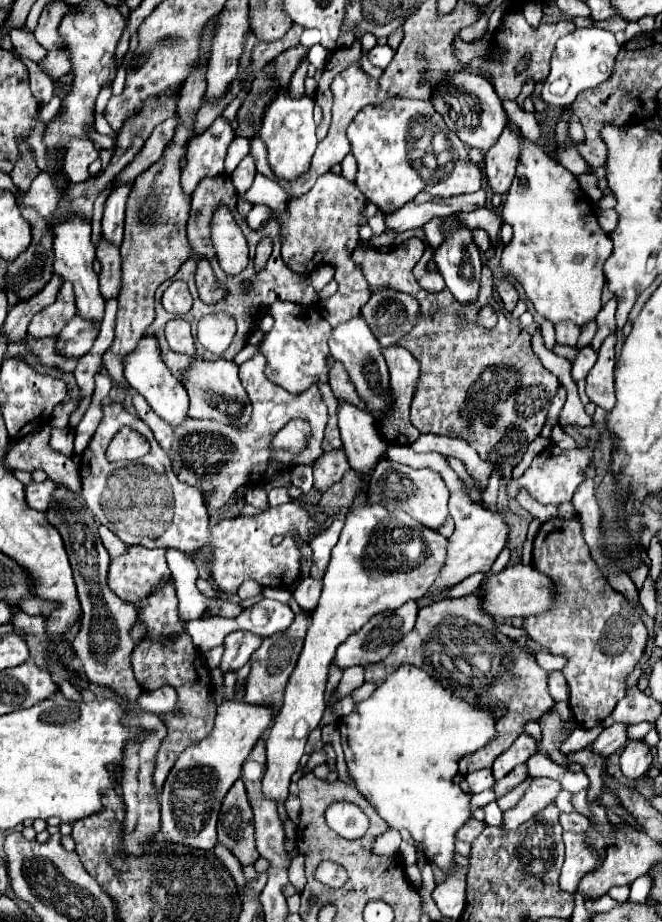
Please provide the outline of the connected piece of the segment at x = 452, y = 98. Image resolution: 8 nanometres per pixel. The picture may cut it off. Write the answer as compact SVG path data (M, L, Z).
M455 71L447 75L445 81L437 85L435 95L431 97L431 103L435 111L441 115L479 115L479 125L477 127L459 127L457 131L471 131L471 147L479 147L483 153L487 153L495 141L499 139L503 127L505 127L505 109L501 105L501 99L497 97L493 85L483 79L481 75L475 75L471 71Z

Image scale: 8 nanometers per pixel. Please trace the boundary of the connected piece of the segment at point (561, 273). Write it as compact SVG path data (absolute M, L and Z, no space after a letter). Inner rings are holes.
M523 137L517 173L501 213L503 221L513 225L513 239L503 247L501 267L519 283L535 311L553 323L569 319L583 327L593 321L601 309L603 263L613 243L599 227L593 203L581 191L577 177L551 159L539 143Z

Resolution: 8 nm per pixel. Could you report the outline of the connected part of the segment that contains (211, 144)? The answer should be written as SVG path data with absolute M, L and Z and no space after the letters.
M219 117L203 135L199 135L199 139L189 143L185 163L181 167L181 187L187 197L191 197L191 191L195 191L195 183L199 183L199 179L223 173L225 153L235 137L233 129L235 127L231 123Z

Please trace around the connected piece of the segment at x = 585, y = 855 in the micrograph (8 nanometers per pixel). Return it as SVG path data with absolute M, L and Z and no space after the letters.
M563 833L563 843L565 843L565 863L561 869L561 879L559 885L563 891L573 893L579 879L587 873L593 871L601 859L583 843L583 835L579 833Z

